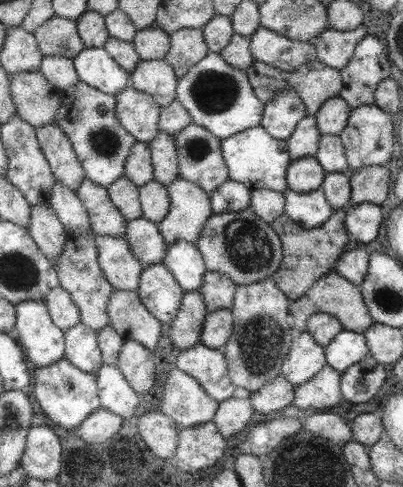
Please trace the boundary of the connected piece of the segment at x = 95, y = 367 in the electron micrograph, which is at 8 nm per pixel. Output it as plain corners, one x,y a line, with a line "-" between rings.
82,322
66,331
65,358
89,374
98,374
104,364
98,332

